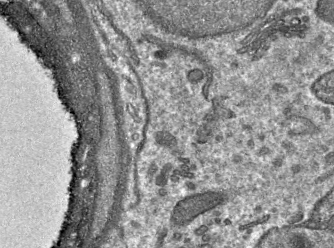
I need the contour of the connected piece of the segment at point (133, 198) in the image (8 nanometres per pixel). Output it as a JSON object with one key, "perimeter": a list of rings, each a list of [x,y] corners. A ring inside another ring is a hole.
{"perimeter":[[[99,27],[95,28],[94,35],[99,45],[102,59],[108,67],[108,70],[112,73],[118,113],[122,118],[122,130],[128,151],[128,161],[126,186],[121,209],[126,211],[134,207],[138,202],[136,160],[145,139],[145,130],[148,123],[148,106],[139,78],[127,58],[105,39]]]}

